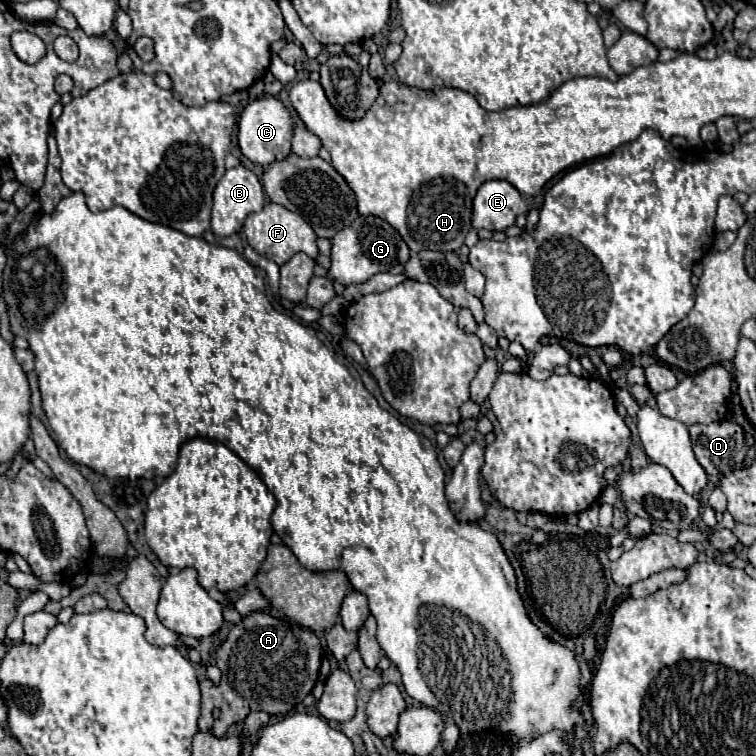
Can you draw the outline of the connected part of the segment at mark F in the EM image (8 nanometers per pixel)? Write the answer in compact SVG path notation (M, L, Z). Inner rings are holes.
M273 202L265 204L261 212L249 214L247 220L245 220L243 232L247 236L249 246L255 252L259 252L261 256L271 258L279 266L285 264L297 252L305 252L309 258L315 258L319 254L319 250L317 250L317 234L313 232L313 228L299 214L287 210L285 206L273 204Z

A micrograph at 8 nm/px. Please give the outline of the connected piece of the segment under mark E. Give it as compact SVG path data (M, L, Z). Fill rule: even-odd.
M505 180L485 182L473 200L473 228L491 232L507 230L519 214L527 214L527 204L517 188Z

